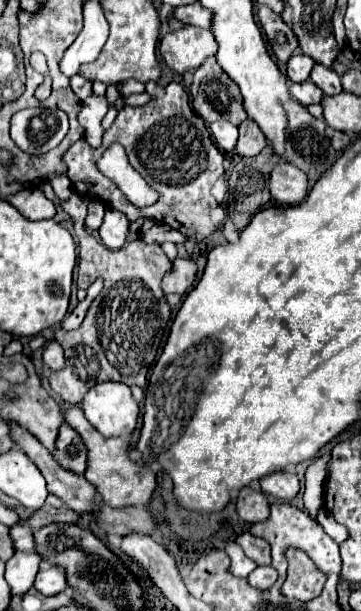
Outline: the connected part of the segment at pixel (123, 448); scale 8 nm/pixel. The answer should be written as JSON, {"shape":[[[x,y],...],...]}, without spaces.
{"shape":[[[73,407],[65,411],[65,423],[69,423],[71,427],[75,427],[75,431],[79,431],[79,435],[83,437],[85,445],[87,445],[87,471],[85,471],[85,479],[97,487],[97,491],[101,493],[103,501],[109,507],[131,507],[131,505],[149,505],[153,491],[157,487],[157,479],[155,475],[141,475],[139,471],[139,463],[133,463],[129,459],[129,441],[127,439],[107,439],[103,435],[99,435],[99,431],[95,431],[95,427],[91,427],[91,423],[85,419],[81,407]]]}

